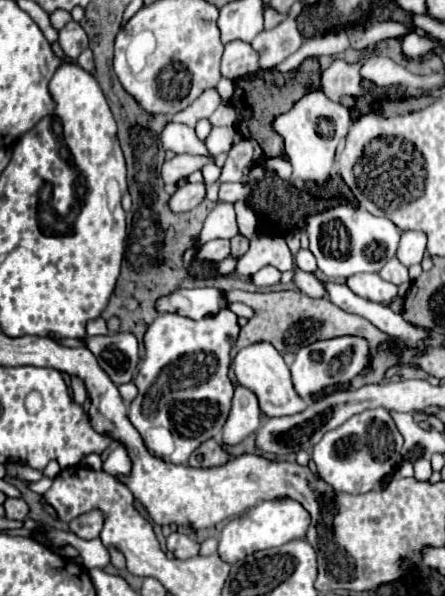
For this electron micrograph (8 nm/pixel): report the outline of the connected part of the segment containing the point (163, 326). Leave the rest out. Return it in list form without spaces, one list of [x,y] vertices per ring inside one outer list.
[[[230,309],[200,321],[164,313],[148,327],[146,355],[134,381],[138,397],[128,405],[128,417],[154,457],[186,463],[196,447],[222,433],[234,395],[228,369],[232,367],[230,349],[238,331],[238,317]]]

